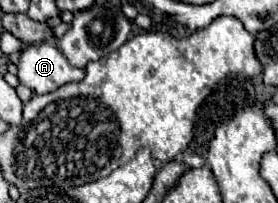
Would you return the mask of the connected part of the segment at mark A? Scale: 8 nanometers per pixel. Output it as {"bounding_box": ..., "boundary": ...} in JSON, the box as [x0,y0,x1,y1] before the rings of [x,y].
{"bounding_box":[17,42,85,94],"boundary":[[[51,42],[31,44],[21,52],[17,78],[33,94],[47,94],[67,82],[81,82],[85,70],[73,68]]]}

